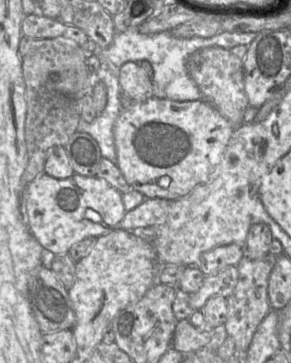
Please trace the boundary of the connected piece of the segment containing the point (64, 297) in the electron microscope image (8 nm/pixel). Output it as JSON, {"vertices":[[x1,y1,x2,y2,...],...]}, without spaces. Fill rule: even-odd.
{"vertices":[[42,264,31,272,28,297,43,334,73,329,76,315,68,290,49,266]]}

